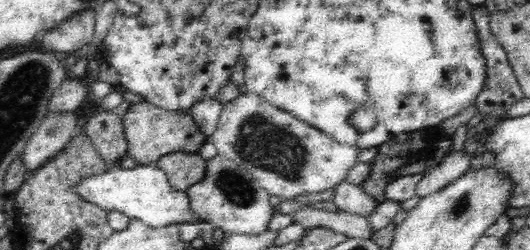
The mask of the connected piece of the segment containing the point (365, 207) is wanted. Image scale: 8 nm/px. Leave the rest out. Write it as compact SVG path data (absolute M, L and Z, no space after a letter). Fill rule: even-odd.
M346 179L334 187L334 196L332 196L330 202L338 208L338 211L345 211L366 218L378 206L378 203L368 196L366 192L362 191L360 186L349 184Z

